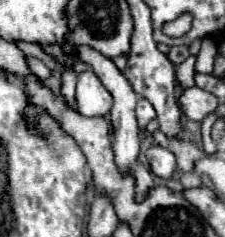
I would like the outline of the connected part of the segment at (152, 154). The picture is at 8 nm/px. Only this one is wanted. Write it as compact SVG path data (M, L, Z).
M152 145L146 151L146 157L148 157L150 169L154 175L158 175L160 179L172 179L174 171L176 171L176 159L168 149L164 149L160 145Z

